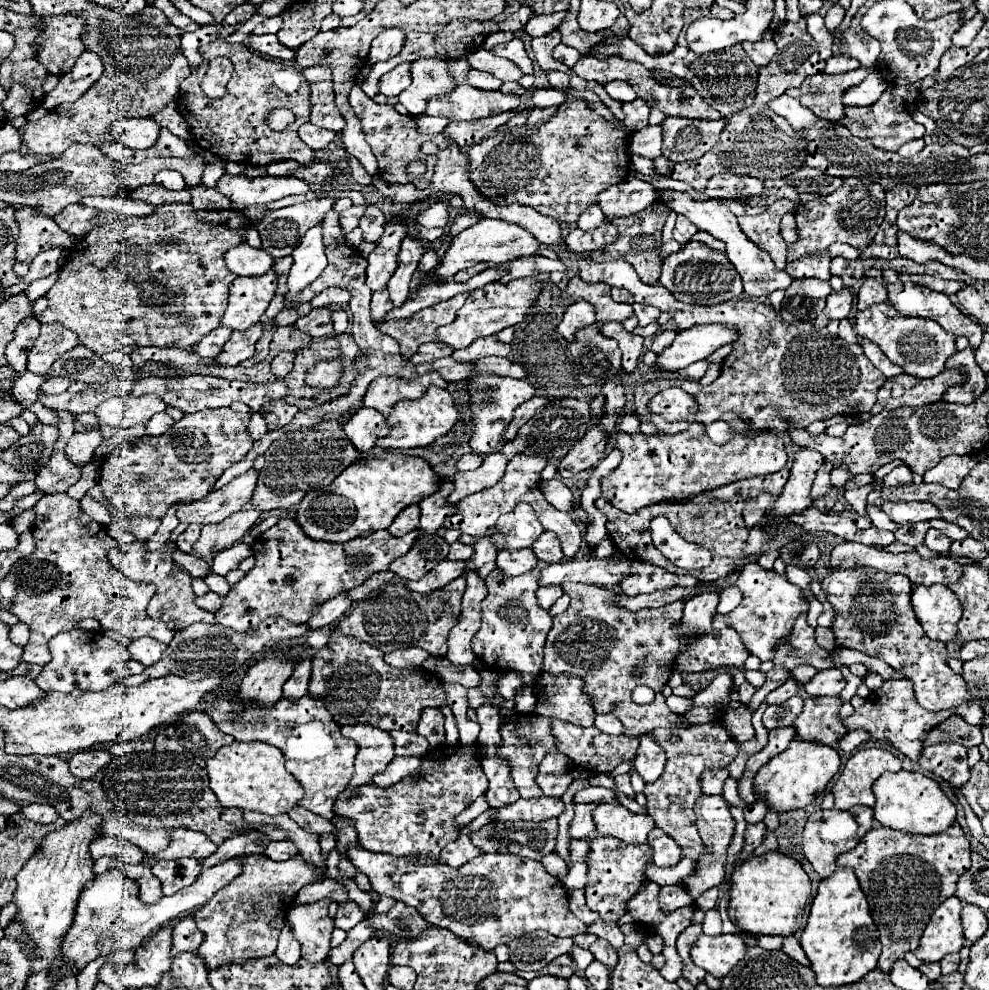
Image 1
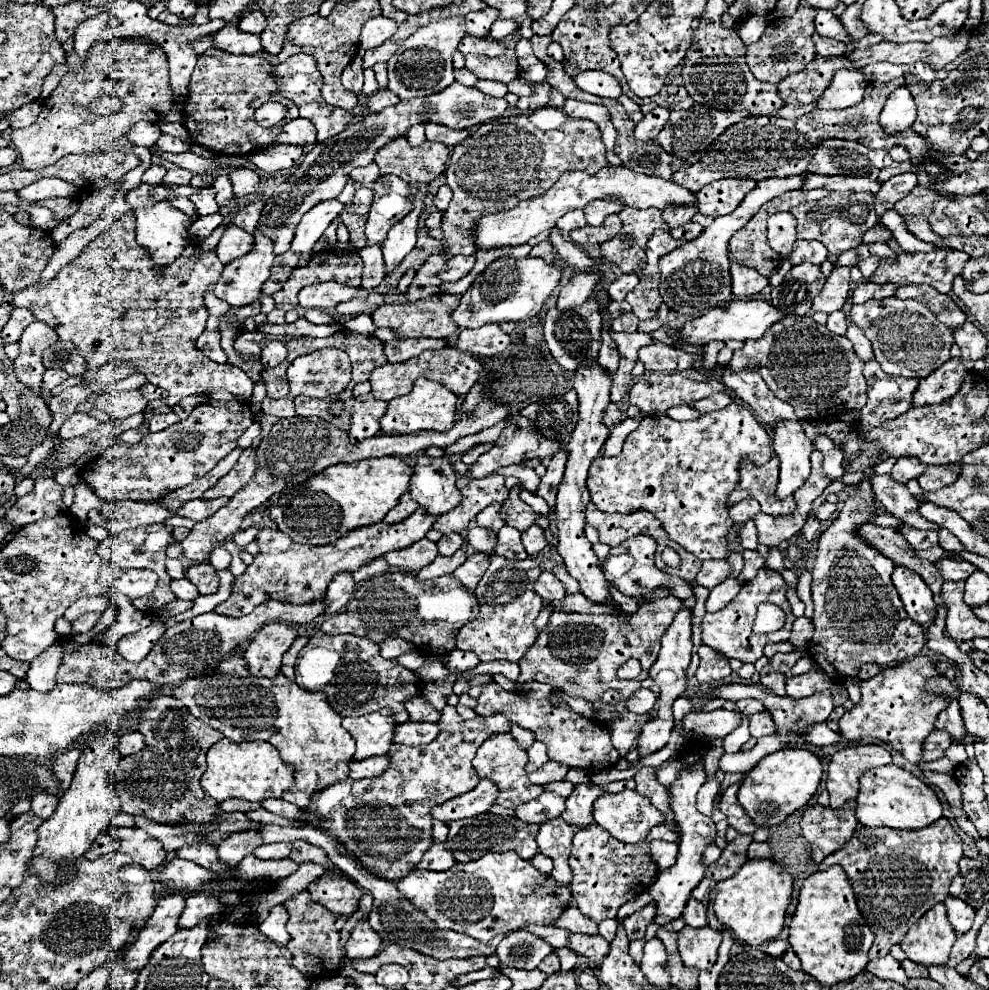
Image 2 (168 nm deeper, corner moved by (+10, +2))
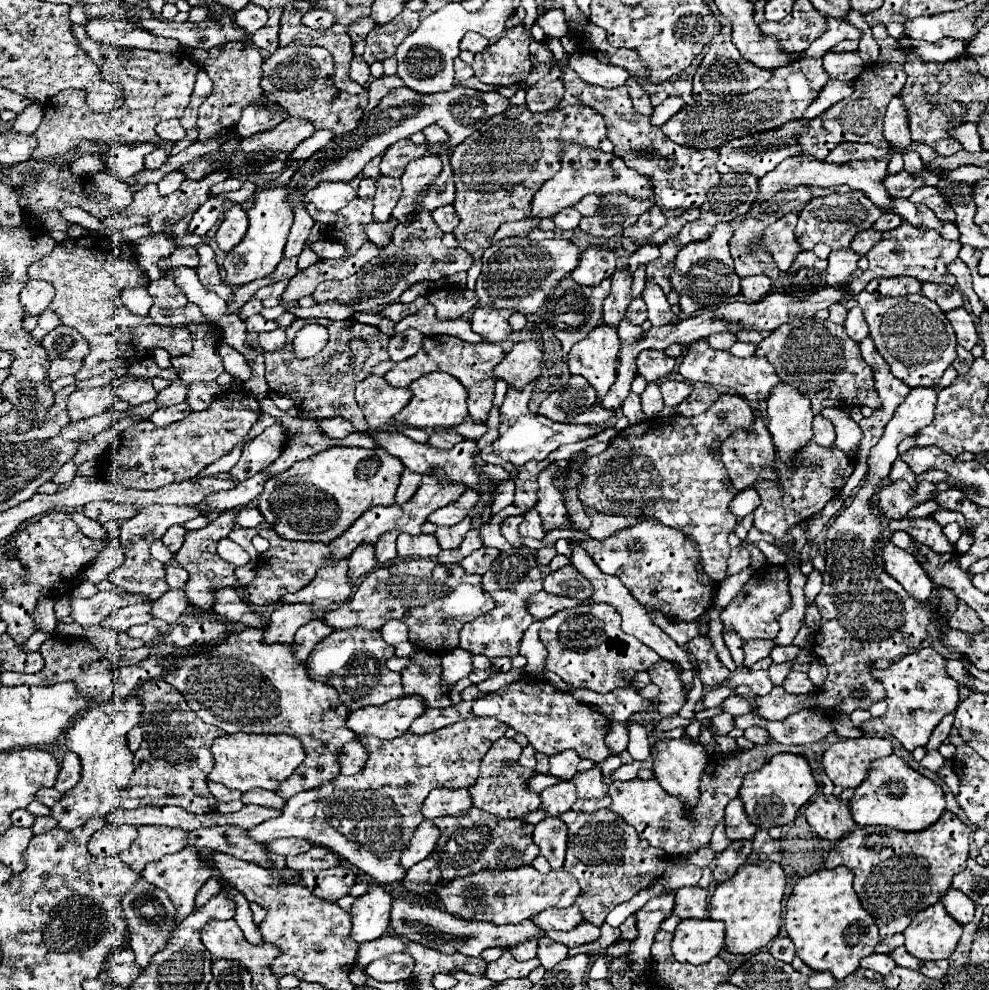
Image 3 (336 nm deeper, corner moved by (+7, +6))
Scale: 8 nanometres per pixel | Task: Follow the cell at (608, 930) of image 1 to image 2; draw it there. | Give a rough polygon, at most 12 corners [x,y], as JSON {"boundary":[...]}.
{"boundary":[[576,907],[564,909],[554,925],[570,933],[598,933],[588,921]]}

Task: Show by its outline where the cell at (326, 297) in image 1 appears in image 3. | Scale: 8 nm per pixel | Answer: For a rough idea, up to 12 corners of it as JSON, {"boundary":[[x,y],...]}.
{"boundary":[[427,209],[395,227],[381,255],[347,279],[319,283],[317,303],[373,311],[417,281],[467,271]]}

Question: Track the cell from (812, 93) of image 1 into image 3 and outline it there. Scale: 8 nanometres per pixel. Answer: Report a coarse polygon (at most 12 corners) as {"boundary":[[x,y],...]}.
{"boundary":[[821,57],[763,89],[685,105],[661,131],[677,145],[725,141],[801,119],[829,77]]}

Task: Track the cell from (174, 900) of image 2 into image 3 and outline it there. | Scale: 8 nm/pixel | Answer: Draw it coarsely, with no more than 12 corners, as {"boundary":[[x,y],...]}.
{"boundary":[[197,849],[147,863],[141,873],[165,889],[175,923],[195,909],[195,895],[213,877]]}

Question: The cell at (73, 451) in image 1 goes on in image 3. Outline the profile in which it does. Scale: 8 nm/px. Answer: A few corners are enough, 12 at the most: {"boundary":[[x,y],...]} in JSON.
{"boundary":[[113,385],[75,391],[69,397],[71,421],[103,413],[119,395]]}

